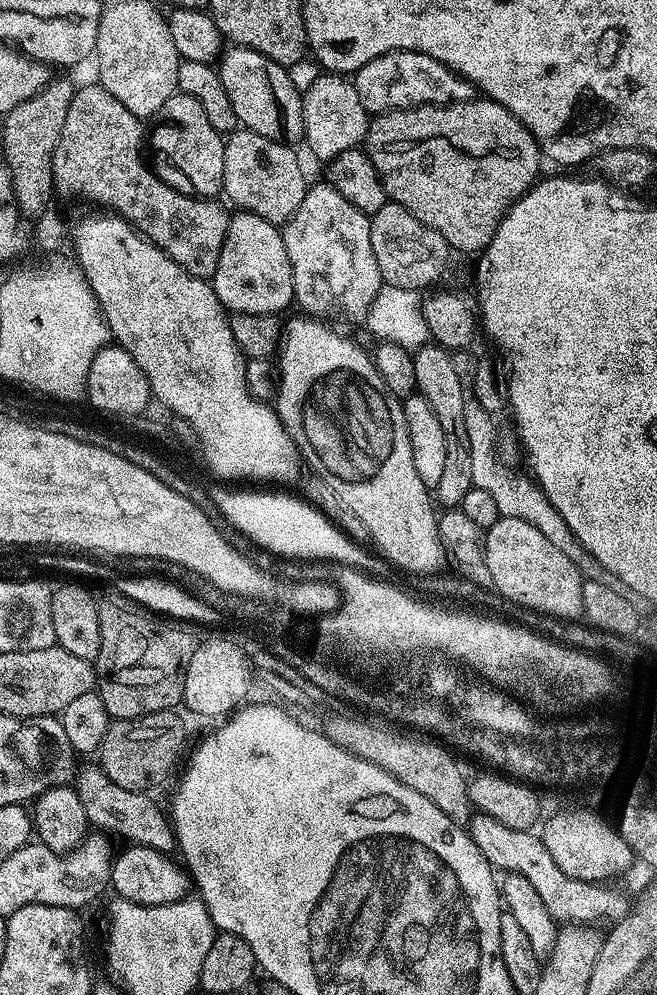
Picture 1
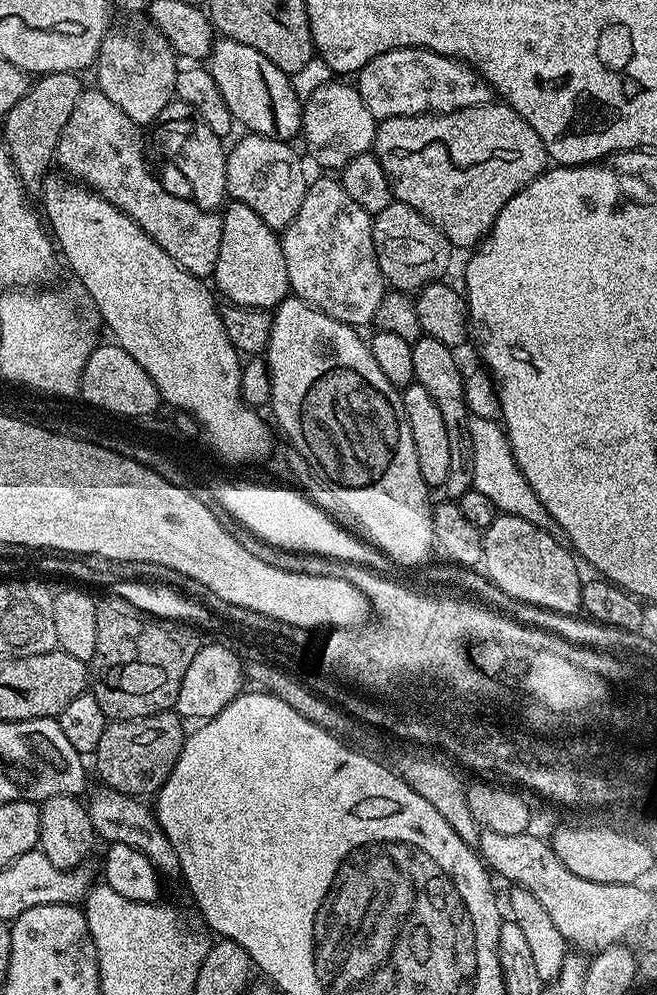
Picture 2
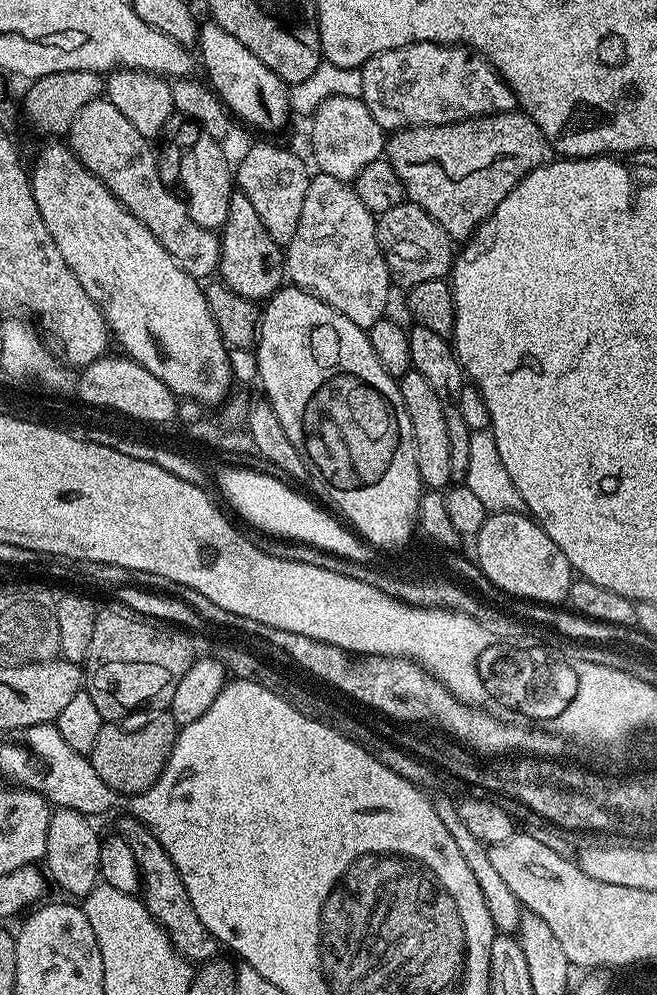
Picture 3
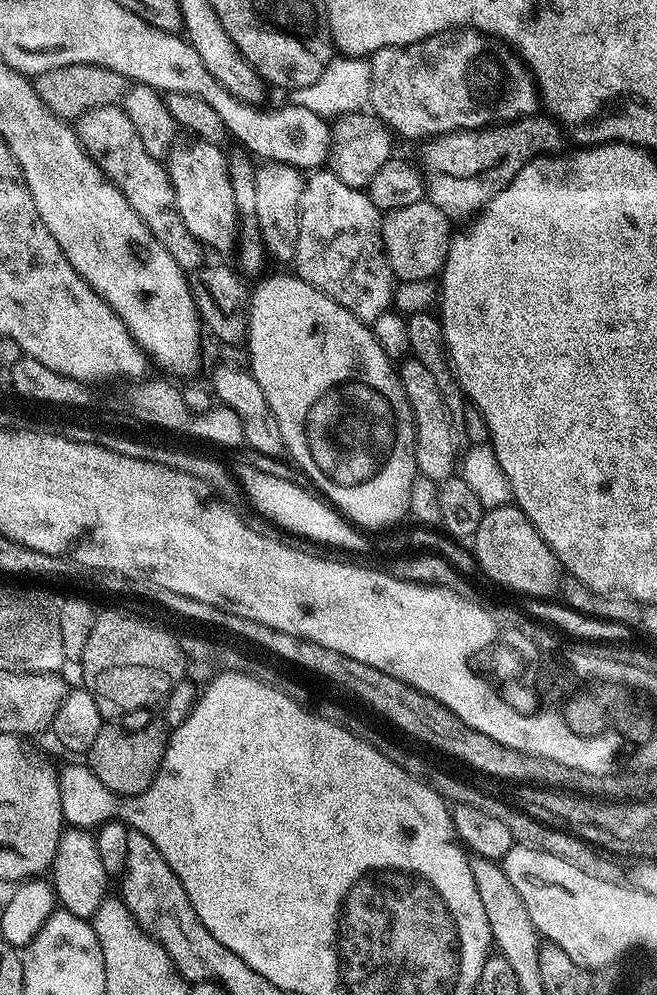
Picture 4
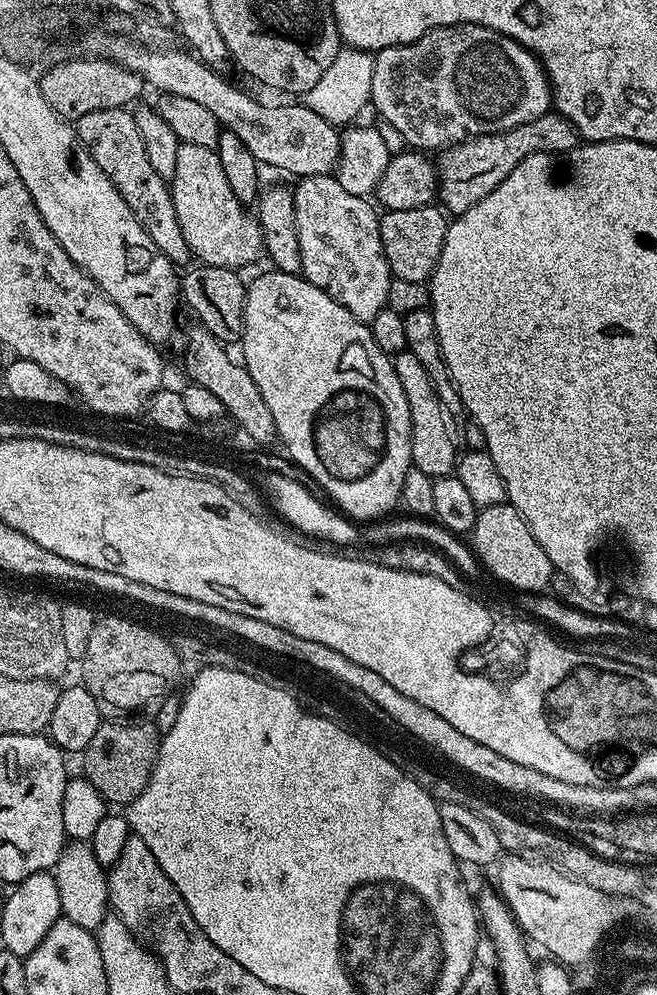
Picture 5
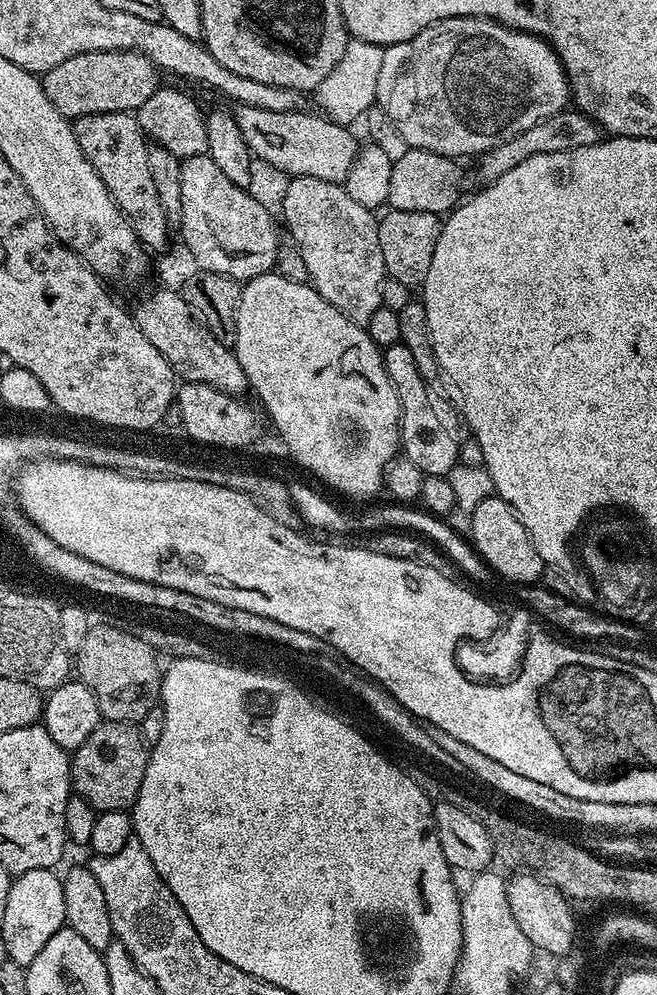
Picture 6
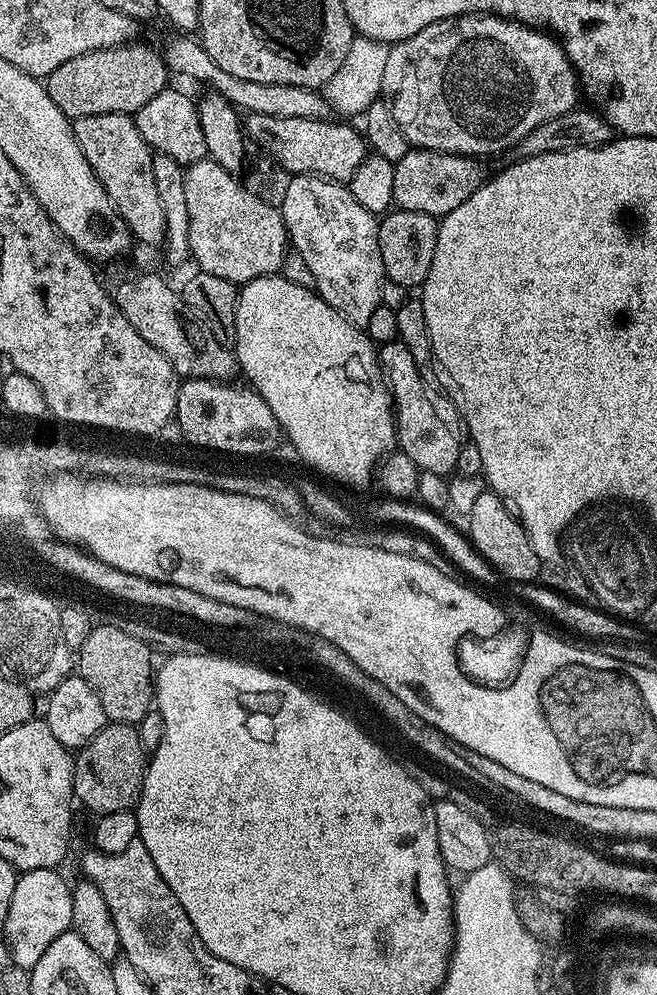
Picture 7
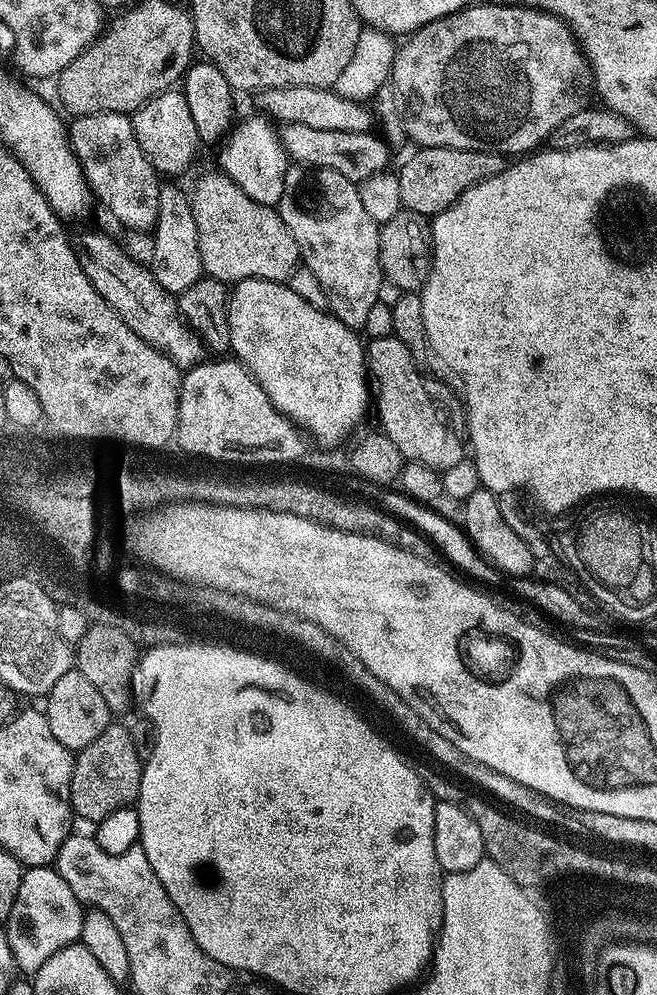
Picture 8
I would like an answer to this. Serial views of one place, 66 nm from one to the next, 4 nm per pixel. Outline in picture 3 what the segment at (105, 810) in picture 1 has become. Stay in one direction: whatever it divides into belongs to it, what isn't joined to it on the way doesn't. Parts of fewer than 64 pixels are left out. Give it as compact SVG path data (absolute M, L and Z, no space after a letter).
M124 814L124 817L117 822L115 831L126 842L126 846L130 846L130 854L134 854L136 859L136 865L140 871L142 901L146 910L164 928L177 951L189 962L217 959L218 942L209 934L206 926L202 926L198 914L194 914L190 894L186 894L186 886L178 870L174 862L170 862L170 854L162 850L162 842L154 838L152 829L146 827L141 820L135 820L131 814Z

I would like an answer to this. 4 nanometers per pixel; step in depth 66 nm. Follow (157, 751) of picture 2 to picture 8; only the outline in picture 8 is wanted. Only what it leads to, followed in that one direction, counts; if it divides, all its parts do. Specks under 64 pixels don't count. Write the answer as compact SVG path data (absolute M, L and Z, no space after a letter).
M109 724L90 746L75 753L72 765L72 810L77 817L98 822L114 810L135 805L140 798L140 779L144 773L142 759L135 749L127 727Z

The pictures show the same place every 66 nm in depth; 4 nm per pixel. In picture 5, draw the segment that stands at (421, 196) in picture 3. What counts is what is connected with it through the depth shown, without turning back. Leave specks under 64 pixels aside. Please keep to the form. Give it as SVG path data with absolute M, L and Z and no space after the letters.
M552 110L542 118L511 128L508 132L497 132L495 136L473 136L461 144L453 144L443 149L439 153L440 160L435 161L439 203L452 214L470 210L470 206L482 202L482 198L493 192L512 173L514 166L530 158L530 154L569 152L577 144L575 126L565 116Z

